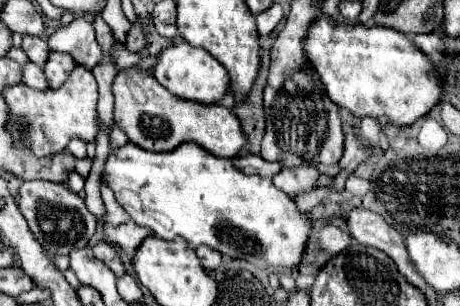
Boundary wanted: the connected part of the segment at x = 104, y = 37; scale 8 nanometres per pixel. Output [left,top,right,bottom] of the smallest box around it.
[93,16,115,52]

